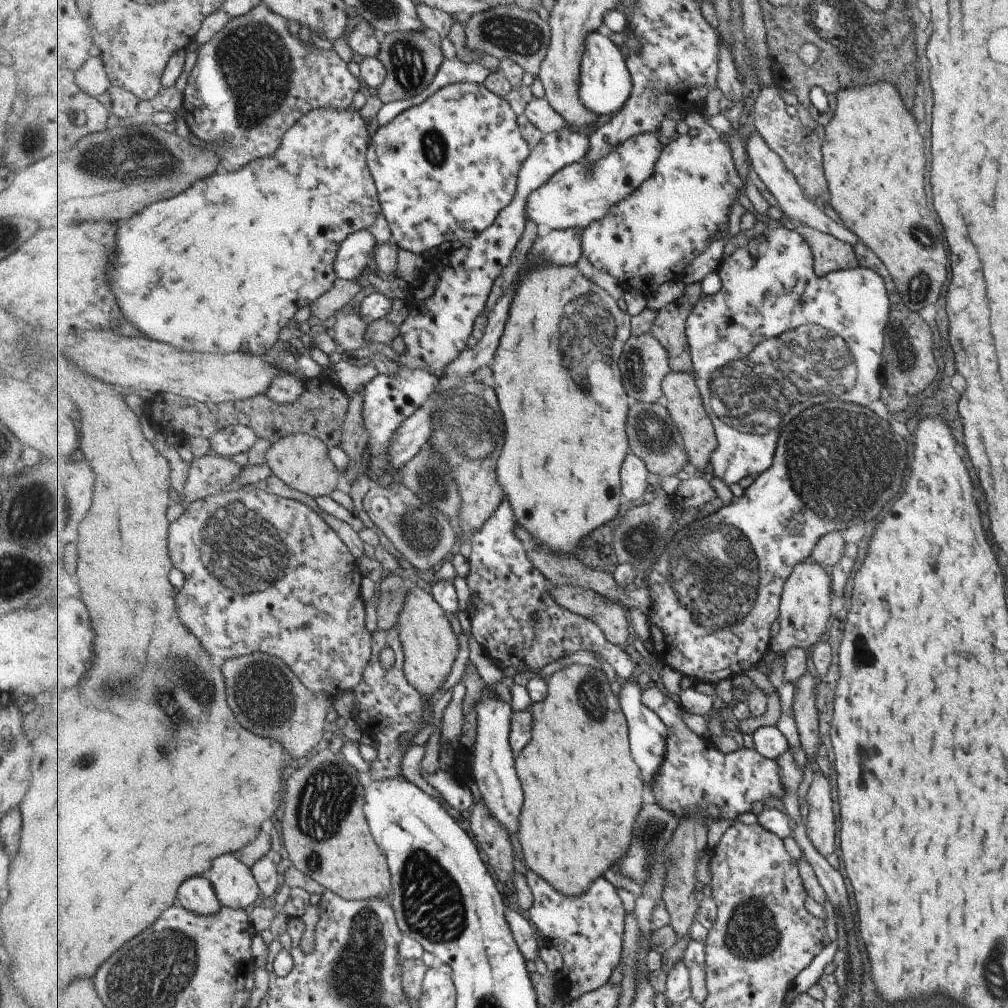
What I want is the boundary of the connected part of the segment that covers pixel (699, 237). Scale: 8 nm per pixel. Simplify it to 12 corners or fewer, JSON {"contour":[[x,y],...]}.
{"contour":[[697,127],[582,234],[596,269],[647,298],[729,226],[745,188]]}

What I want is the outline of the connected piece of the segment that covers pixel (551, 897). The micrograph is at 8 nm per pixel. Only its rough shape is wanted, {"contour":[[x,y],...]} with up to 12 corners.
{"contour":[[534,870],[527,912],[577,999],[605,986],[625,948],[617,887],[572,897]]}

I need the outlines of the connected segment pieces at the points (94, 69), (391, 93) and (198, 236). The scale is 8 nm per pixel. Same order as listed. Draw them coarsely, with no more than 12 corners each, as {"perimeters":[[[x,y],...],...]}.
{"perimeters":[[[95,52],[73,73],[73,81],[97,98],[111,88],[103,60]],[[424,31],[380,37],[387,103],[431,86],[445,61]],[[368,121],[119,222],[140,336],[267,354],[382,214]]]}

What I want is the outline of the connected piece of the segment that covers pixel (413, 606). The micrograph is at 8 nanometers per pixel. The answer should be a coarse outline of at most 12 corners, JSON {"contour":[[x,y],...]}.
{"contour":[[413,587],[398,620],[410,683],[439,697],[459,654],[448,612]]}

